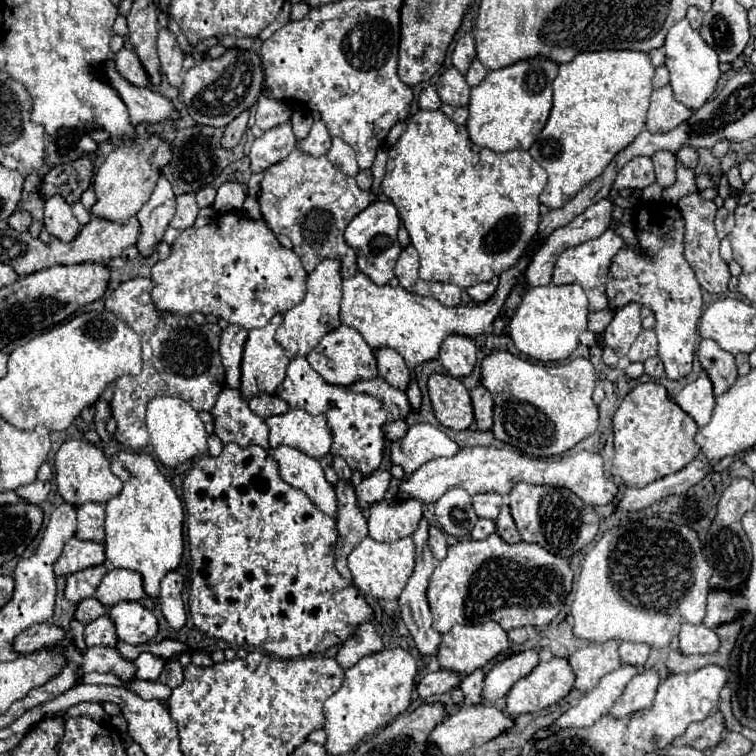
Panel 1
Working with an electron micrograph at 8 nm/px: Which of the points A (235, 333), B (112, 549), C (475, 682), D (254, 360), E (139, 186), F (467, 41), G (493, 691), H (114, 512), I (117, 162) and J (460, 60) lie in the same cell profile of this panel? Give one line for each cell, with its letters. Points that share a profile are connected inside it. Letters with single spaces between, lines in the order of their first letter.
A
B H
C
D
E I
F J
G

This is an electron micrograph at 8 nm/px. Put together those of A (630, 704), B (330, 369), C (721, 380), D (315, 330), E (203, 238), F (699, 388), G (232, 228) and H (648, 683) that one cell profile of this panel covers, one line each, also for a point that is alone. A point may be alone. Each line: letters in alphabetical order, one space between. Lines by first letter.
A H
B
C
D
E G
F

